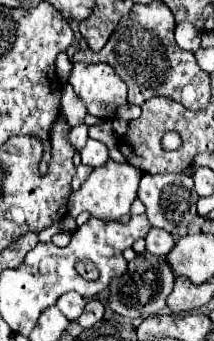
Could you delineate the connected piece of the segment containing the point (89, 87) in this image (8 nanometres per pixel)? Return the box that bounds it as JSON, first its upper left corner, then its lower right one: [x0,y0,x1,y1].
[69,63,127,121]

